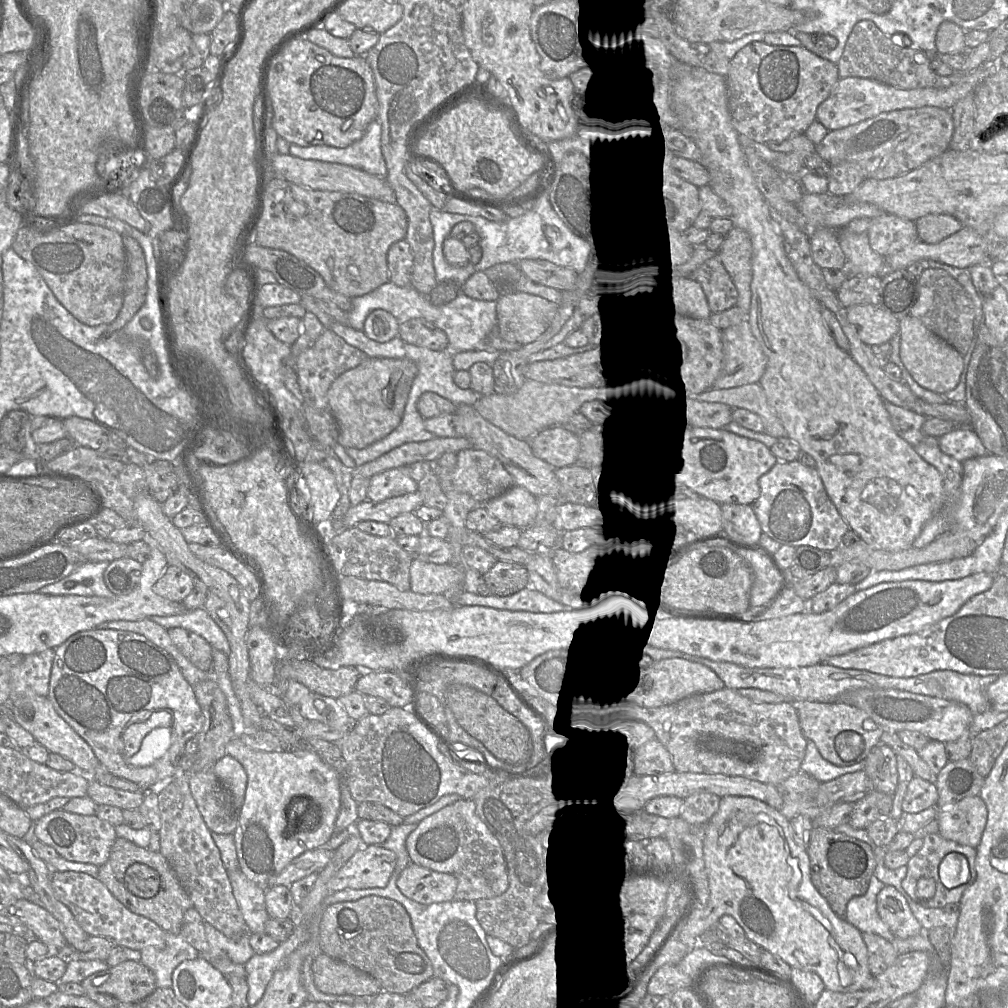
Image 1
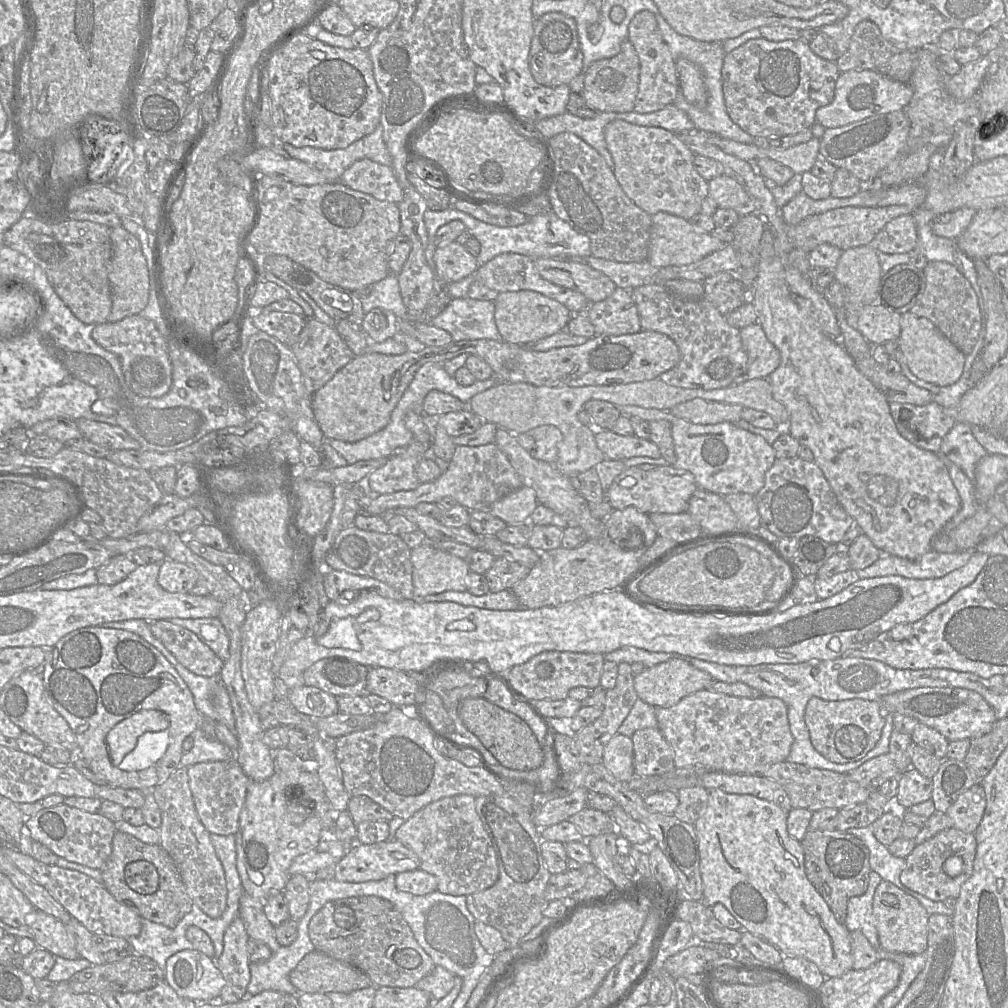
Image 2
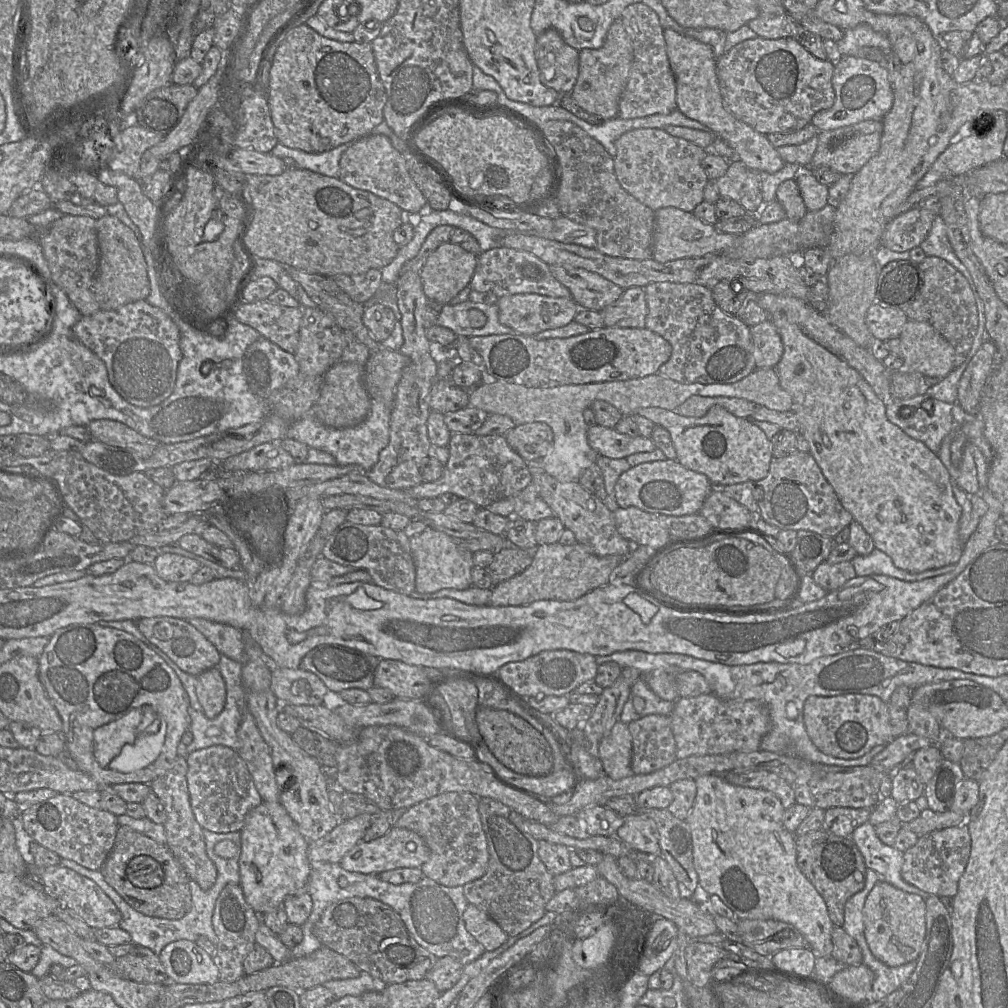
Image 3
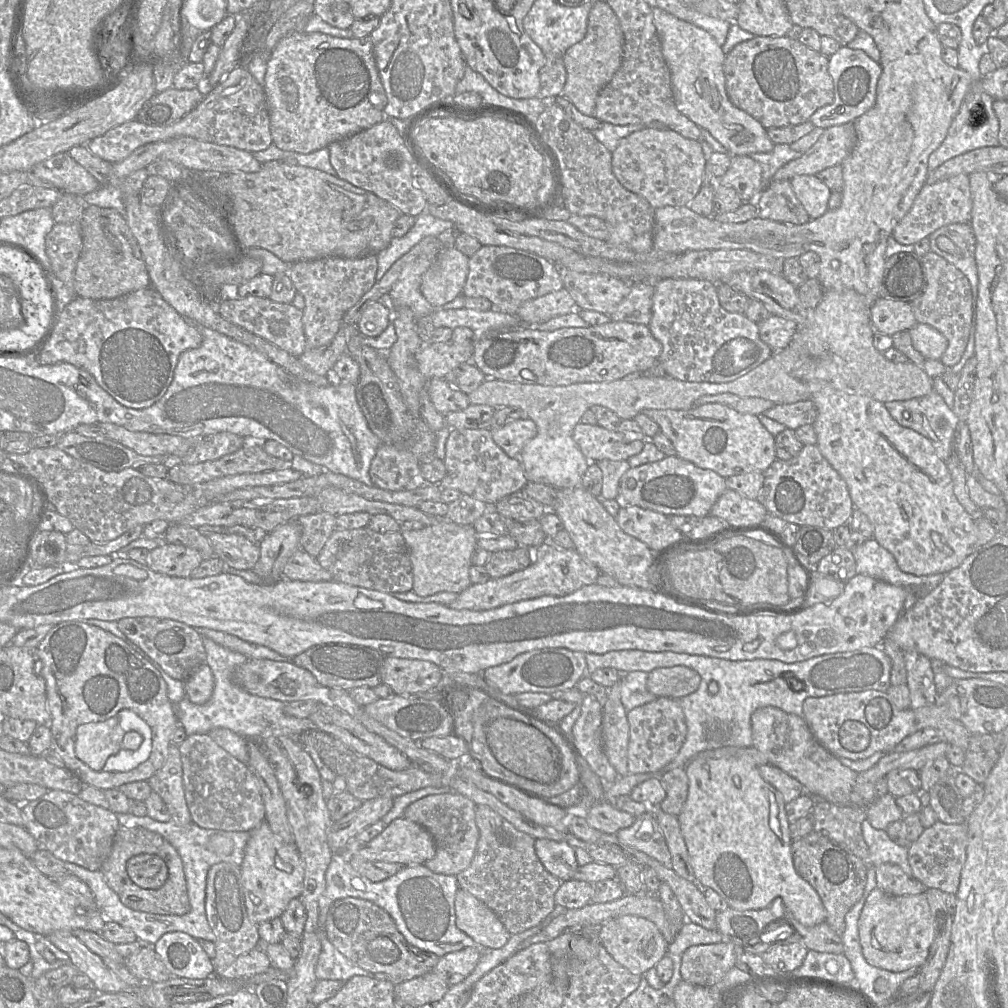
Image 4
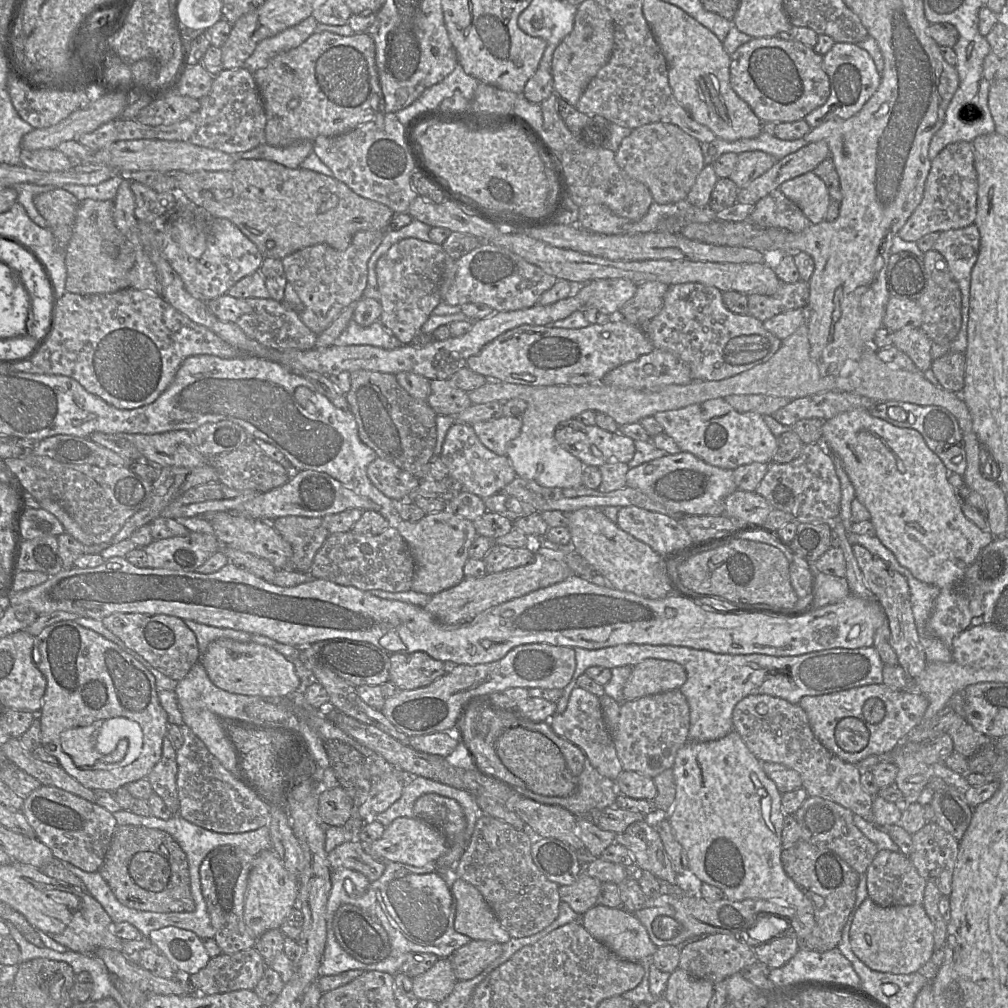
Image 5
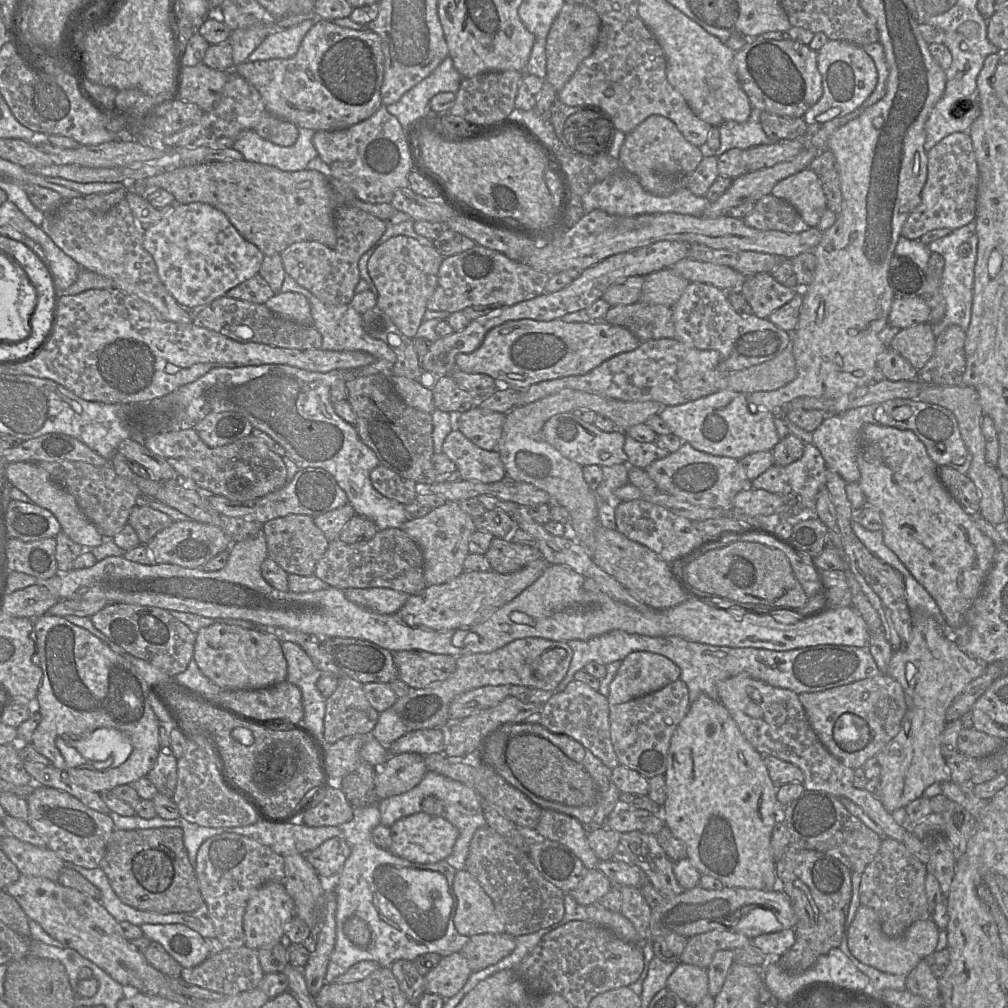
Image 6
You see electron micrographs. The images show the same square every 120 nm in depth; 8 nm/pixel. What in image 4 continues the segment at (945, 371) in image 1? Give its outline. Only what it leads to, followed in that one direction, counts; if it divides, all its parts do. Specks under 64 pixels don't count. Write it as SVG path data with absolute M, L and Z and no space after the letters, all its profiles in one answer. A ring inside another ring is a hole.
M917 323L909 330L914 348L927 360L941 360L945 353L948 341L934 327Z

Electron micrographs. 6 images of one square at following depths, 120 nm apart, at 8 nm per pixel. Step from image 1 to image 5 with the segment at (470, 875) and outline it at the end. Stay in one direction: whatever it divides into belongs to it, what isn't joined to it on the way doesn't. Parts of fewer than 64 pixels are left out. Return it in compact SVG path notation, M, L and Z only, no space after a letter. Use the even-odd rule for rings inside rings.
M429 793L419 797L413 808L414 817L427 822L443 832L448 840L448 849L435 863L440 866L454 868L465 852L469 843L466 841L466 818L461 805L454 799L447 798L435 793Z

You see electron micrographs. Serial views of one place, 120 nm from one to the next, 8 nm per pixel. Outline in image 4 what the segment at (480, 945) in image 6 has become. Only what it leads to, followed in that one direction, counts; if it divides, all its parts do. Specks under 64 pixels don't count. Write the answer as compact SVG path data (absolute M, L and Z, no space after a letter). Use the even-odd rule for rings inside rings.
M477 945L450 952L440 957L435 968L449 986L462 982L474 970L481 955Z

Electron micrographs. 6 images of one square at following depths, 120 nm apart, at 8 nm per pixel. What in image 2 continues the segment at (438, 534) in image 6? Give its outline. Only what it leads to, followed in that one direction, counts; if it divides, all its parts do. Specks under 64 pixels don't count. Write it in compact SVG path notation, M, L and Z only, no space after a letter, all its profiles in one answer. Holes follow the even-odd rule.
M426 540L411 549L411 562L414 595L417 597L468 590L470 569L465 559L442 551L431 541Z

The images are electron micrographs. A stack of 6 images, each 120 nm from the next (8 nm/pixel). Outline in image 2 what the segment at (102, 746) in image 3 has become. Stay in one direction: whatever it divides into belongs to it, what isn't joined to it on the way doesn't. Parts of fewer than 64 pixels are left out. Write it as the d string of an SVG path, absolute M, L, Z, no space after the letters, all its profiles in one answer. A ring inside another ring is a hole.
M155 709L140 711L116 724L106 736L111 762L114 766L137 745L138 738L145 732L163 731L169 728L168 716Z

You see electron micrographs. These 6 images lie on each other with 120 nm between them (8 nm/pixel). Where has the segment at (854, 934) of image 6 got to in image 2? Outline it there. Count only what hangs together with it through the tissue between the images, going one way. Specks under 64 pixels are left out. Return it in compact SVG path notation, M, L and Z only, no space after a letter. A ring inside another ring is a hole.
M882 880L873 898L873 917L881 947L892 953L917 955L927 948L928 917L921 903L893 883Z

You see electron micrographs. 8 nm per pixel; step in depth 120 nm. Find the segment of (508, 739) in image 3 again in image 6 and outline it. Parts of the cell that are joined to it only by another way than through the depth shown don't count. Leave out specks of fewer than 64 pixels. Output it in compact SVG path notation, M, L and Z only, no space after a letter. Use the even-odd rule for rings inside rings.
M523 734L513 737L506 746L505 757L515 777L538 797L572 807L592 805L598 801L598 787L583 765L568 758L541 736Z

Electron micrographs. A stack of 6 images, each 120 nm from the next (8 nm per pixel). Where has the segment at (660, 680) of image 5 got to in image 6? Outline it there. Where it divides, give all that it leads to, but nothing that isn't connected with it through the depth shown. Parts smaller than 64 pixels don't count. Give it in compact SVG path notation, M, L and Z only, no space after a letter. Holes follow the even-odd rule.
M634 651L628 654L609 685L610 706L651 694L680 679L681 670L657 653Z

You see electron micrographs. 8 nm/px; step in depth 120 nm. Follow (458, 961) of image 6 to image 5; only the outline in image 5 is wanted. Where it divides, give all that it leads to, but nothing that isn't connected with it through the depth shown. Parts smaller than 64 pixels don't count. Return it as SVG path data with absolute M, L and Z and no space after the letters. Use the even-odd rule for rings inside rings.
M439 958L430 969L413 978L413 993L419 1000L440 1003L453 991L457 981L449 958Z

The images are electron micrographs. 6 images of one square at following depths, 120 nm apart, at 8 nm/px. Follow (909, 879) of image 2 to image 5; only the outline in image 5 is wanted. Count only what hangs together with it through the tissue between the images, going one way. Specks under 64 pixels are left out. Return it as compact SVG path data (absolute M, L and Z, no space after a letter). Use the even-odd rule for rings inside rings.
M935 822L912 835L909 859L926 881L935 883L943 896L952 892L952 877L960 842Z

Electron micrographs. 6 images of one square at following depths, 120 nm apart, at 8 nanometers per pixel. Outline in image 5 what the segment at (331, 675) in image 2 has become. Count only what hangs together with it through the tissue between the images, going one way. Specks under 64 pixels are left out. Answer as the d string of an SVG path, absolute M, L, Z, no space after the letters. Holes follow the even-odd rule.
M330 639L296 648L301 649L299 658L309 671L314 668L326 668L355 687L381 686L389 680L389 654L368 642Z

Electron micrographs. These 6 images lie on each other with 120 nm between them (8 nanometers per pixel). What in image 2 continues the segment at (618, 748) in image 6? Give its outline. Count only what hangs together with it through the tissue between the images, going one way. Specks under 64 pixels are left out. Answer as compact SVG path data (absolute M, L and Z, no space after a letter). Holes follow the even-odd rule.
M658 727L637 730L631 739L634 750L634 775L662 775L675 768L673 749Z

